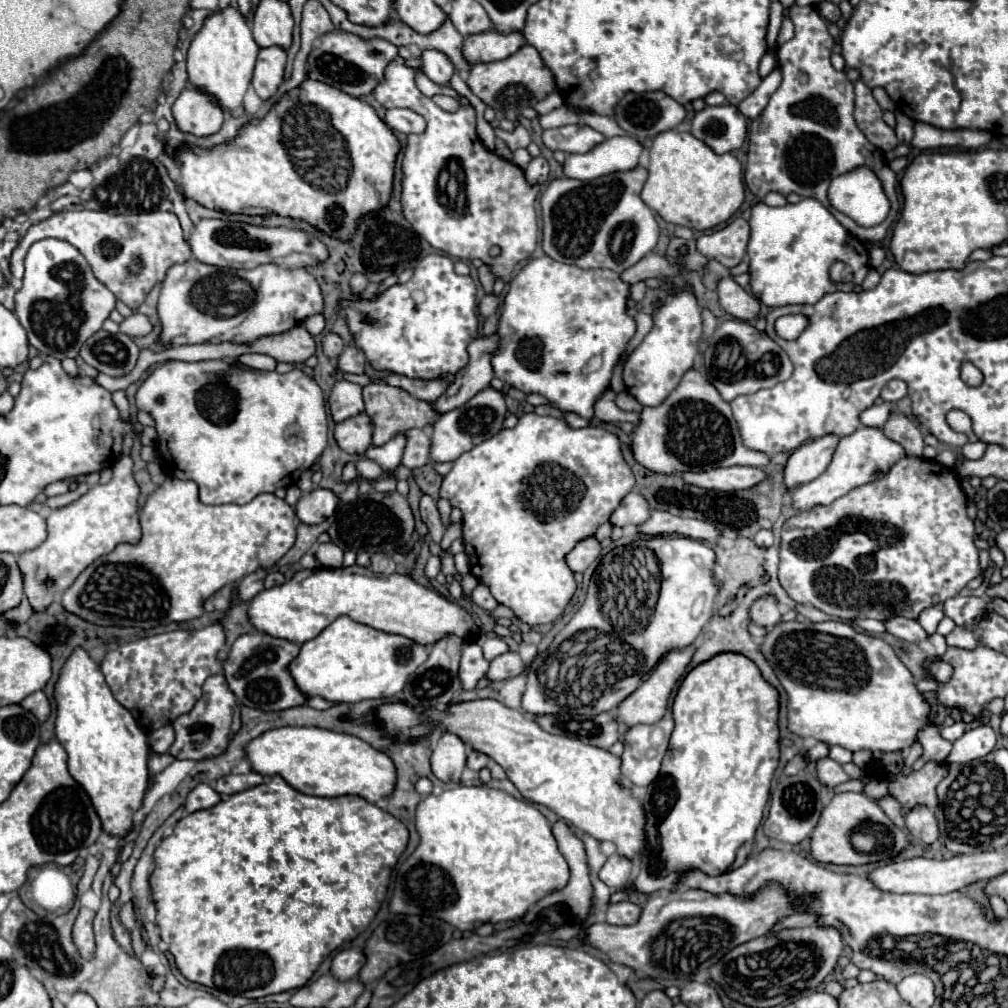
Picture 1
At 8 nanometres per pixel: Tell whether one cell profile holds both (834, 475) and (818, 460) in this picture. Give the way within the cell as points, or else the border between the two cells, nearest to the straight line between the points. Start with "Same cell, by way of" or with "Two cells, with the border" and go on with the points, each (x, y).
Two cells, with the border (787, 490), (793, 489), (798, 485), (804, 485), (804, 483), (809, 483), (824, 473), (832, 462), (836, 447), (841, 438)

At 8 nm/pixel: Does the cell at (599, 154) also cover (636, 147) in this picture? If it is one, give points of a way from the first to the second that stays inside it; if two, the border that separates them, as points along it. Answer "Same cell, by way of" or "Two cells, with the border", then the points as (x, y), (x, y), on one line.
Same cell, by way of (617, 150)

